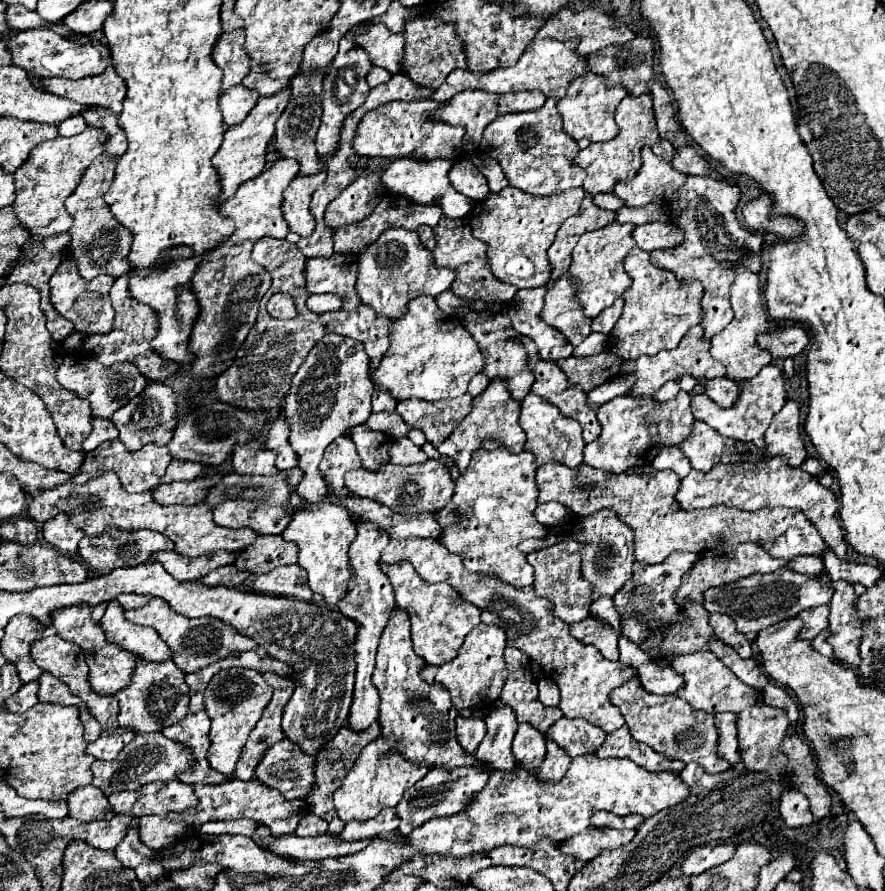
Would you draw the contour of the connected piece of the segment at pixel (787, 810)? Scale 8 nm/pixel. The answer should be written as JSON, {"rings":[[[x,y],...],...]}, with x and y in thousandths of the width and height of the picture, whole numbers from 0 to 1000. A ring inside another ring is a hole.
{"rings":[[[888,887],[881,898],[881,914],[886,918],[886,925],[890,929],[906,929],[906,927],[918,927],[924,920],[915,914],[913,898],[906,896],[902,887]]]}

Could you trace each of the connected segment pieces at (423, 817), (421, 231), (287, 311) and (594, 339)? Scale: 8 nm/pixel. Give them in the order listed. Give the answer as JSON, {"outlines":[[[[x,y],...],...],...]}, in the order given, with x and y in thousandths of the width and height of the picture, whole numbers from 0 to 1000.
{"outlines":[[[[520,860],[518,864],[506,864],[506,866],[488,862],[477,875],[472,875],[463,887],[456,889],[456,896],[447,905],[450,918],[452,918],[450,932],[456,938],[461,938],[468,929],[477,927],[477,923],[484,923],[486,918],[513,916],[513,914],[527,909],[527,905],[531,905],[531,900],[536,898],[536,891],[547,887],[551,873],[554,873],[554,869],[547,864],[540,864],[538,860],[527,860],[527,862]]],[[[475,254],[475,256],[472,256],[472,265],[475,265],[475,272],[477,272],[484,281],[490,281],[493,267],[490,267],[490,260],[488,260],[486,254]]],[[[319,328],[305,332],[303,350],[310,357],[334,357],[337,355],[337,348],[334,348],[334,341],[332,341],[330,332],[328,330],[319,330]]],[[[669,373],[655,388],[649,391],[649,400],[669,400],[678,397],[685,391],[685,377]]]]}

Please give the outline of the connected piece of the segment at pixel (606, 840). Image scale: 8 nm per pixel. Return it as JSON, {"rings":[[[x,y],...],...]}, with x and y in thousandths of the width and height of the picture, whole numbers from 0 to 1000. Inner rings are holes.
{"rings":[[[664,929],[658,936],[651,936],[633,947],[637,958],[644,958],[655,965],[673,963],[680,954],[696,954],[712,945],[721,932],[694,932],[694,929]]]}

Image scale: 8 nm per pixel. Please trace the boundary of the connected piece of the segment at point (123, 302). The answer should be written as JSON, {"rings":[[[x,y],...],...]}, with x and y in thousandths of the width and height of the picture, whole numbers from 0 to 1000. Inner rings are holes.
{"rings":[[[136,310],[129,316],[129,321],[124,325],[124,337],[127,337],[127,343],[131,348],[127,373],[124,375],[102,375],[102,377],[97,377],[95,384],[93,384],[93,397],[102,404],[108,404],[108,406],[118,409],[118,411],[127,411],[131,406],[149,406],[158,413],[158,418],[165,424],[179,426],[179,429],[197,422],[203,415],[203,411],[199,411],[197,406],[185,404],[183,400],[179,400],[169,391],[169,384],[179,373],[176,352],[172,350],[169,343],[163,343],[163,341],[147,334],[147,330],[145,330],[145,310]]]}

